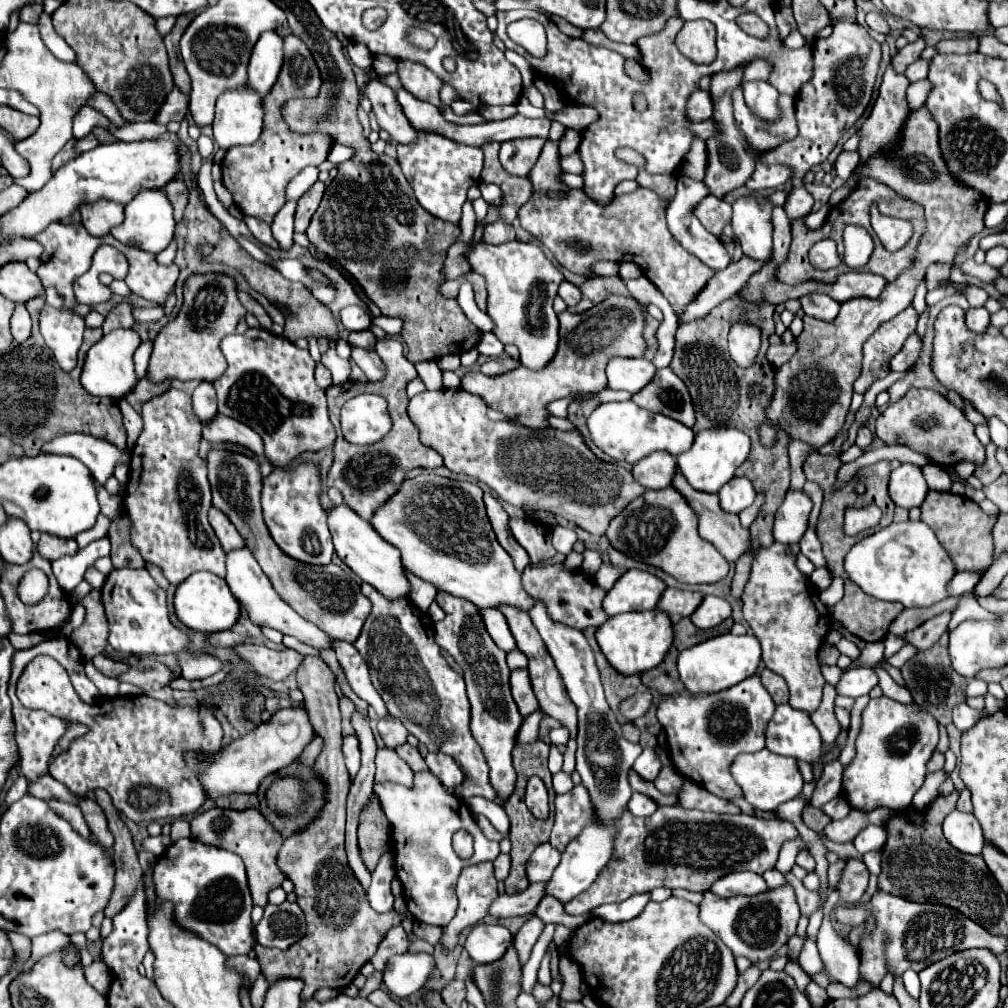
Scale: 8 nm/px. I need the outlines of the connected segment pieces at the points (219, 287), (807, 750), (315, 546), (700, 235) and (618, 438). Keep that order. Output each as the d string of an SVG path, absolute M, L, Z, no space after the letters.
M194 273L184 283L184 303L180 313L168 321L154 339L148 375L152 381L216 381L226 369L220 341L232 333L244 333L246 309L236 297L236 279L224 273Z
M788 703L778 705L766 729L766 747L772 753L816 763L822 753L820 733L806 711L792 709Z
M312 461L300 463L292 469L274 469L264 479L262 489L262 511L272 539L288 557L310 565L328 565L334 553L332 537L326 523L328 515L320 503L320 491L322 491L320 467L314 465Z
M678 177L678 191L666 211L668 215L668 227L672 231L672 235L680 241L680 245L684 245L684 249L688 249L690 253L694 253L696 257L700 257L700 261L704 261L708 267L716 269L716 271L722 271L728 267L730 263L730 255L726 251L726 247L722 245L722 241L712 235L710 231L706 231L702 227L702 223L698 221L698 217L694 215L694 207L710 195L710 189L706 187L704 181L696 181L696 179L690 179L690 177Z
M634 401L624 403L602 403L588 419L588 429L592 433L594 443L618 461L638 463L642 457L654 451L668 451L672 455L680 455L688 451L694 443L694 431L676 419L670 419L660 413L652 413L648 409L638 407Z

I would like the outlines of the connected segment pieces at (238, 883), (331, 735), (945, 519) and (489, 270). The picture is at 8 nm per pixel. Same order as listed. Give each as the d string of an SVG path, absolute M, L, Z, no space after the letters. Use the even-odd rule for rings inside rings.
M192 837L180 839L158 859L154 885L160 899L176 905L176 921L192 929L192 933L200 933L224 955L248 955L252 951L252 897L244 863L236 853L204 845Z
M306 655L298 667L298 689L304 693L304 705L310 713L316 735L324 739L324 747L316 759L314 773L326 785L326 805L316 815L314 823L294 831L288 839L284 839L276 863L280 871L294 883L296 903L306 917L306 935L286 951L268 951L268 947L262 945L256 945L254 951L268 983L286 977L302 979L302 999L308 999L322 987L346 989L362 965L374 957L388 929L400 925L402 917L398 919L396 911L376 913L368 905L366 891L354 877L346 859L344 823L350 775L342 757L340 709L332 669L318 655Z
M930 491L922 503L922 521L936 533L938 541L952 553L958 571L982 571L992 565L992 527L998 515L986 515L972 499L954 493Z
M508 241L508 243L502 243L502 245L488 245L488 243L478 243L472 251L468 251L468 261L470 261L470 265L472 265L472 269L476 271L476 273L480 273L484 279L486 279L486 285L488 285L488 315L492 317L492 321L494 321L494 335L504 343L504 345L508 345L508 343L514 343L518 349L520 349L520 361L522 361L522 365L526 365L526 367L530 367L530 369L542 369L552 357L554 357L554 353L556 353L556 349L558 349L558 317L556 317L556 313L554 313L554 309L552 309L552 301L554 301L554 297L556 297L556 293L558 293L558 285L560 285L560 281L564 279L562 277L562 272L560 269L544 255L544 251L538 247L538 245L534 245L534 243L522 243L522 241ZM538 285L542 285L544 287L544 293L548 293L550 291L550 315L548 315L548 311L544 313L544 309L548 309L548 307L538 307L538 313L536 311L532 311L532 293L538 289Z

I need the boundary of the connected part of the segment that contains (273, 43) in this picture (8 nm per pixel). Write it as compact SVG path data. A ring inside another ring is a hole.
M264 31L260 41L254 45L250 65L248 65L248 85L256 89L262 97L270 93L272 85L278 79L278 73L284 63L282 37L276 31Z

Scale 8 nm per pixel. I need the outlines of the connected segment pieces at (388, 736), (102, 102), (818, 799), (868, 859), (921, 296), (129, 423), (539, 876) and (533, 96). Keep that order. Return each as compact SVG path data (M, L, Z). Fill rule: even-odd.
M394 717L380 719L378 721L378 733L380 733L380 737L388 749L396 749L396 747L404 745L406 737L408 737L408 731L404 729L404 725L400 725L400 721L396 721Z
M96 93L96 95L92 95L90 99L88 99L88 105L90 107L94 107L94 109L98 109L98 111L102 111L112 123L116 123L116 125L124 125L126 121L120 117L120 113L116 113L116 107L112 107L112 103L108 101L108 97L104 97L104 93Z
M832 761L828 765L824 765L824 771L816 783L816 789L814 789L814 795L812 795L812 805L820 807L824 803L828 803L830 799L838 797L840 791L842 791L842 765L840 761Z
M872 851L872 853L866 853L864 857L862 857L862 861L866 863L866 867L870 869L870 873L874 873L874 875L878 875L880 873L880 851Z
M923 280L917 287L914 299L912 301L912 305L914 306L915 310L919 315L921 315L927 307L925 301L926 293L927 293L926 282L925 280Z
M126 399L120 401L120 411L122 411L122 417L124 417L124 427L126 427L126 433L128 433L128 451L132 451L132 447L136 445L136 439L138 435L142 433L142 417L128 405Z
M550 843L538 845L536 851L532 853L528 865L526 865L530 883L548 881L552 877L552 871L556 869L558 863L560 863L560 851L558 849L554 849Z
M530 85L530 87L526 87L524 89L524 93L522 93L532 105L536 105L536 107L544 107L544 97L542 97L542 93L534 87L534 85Z

